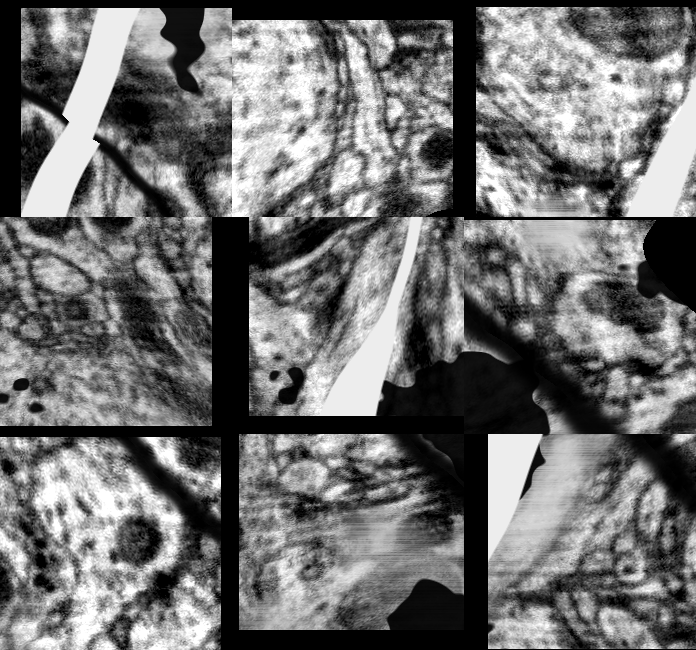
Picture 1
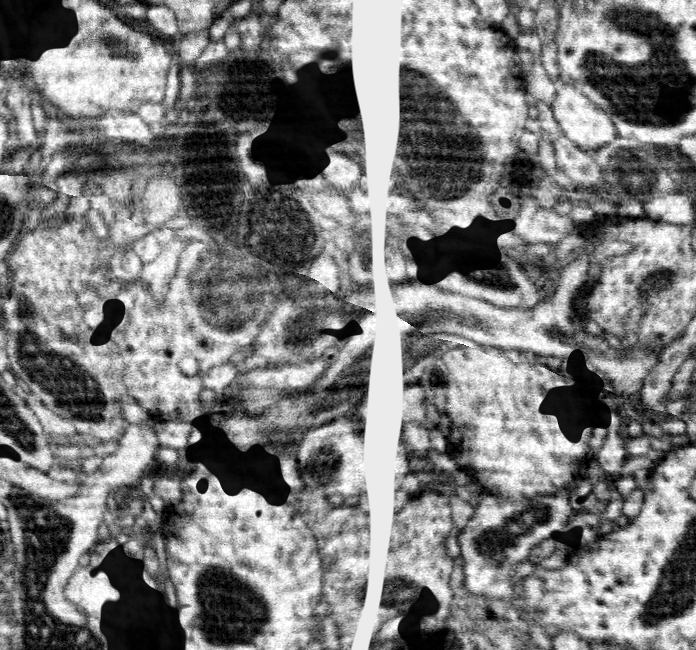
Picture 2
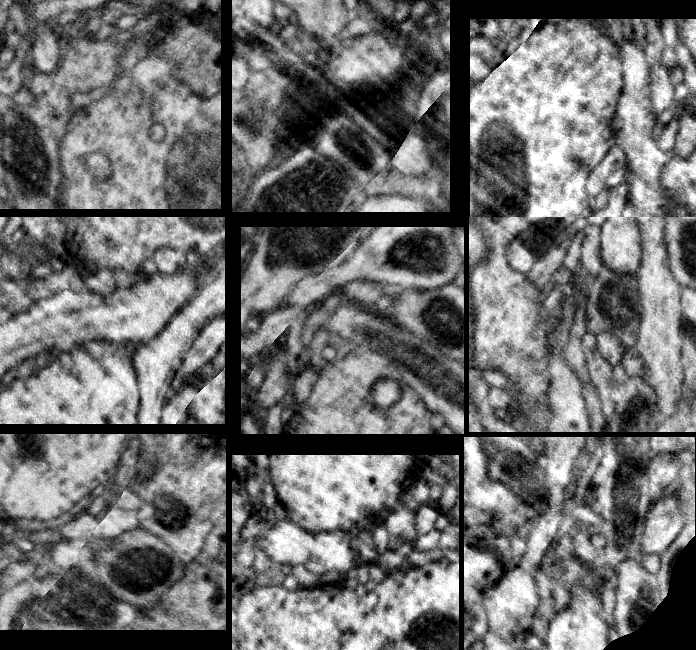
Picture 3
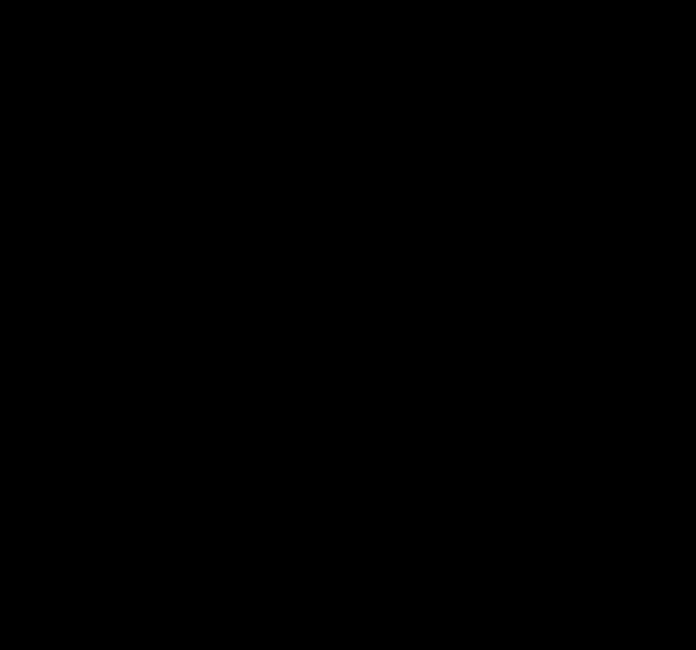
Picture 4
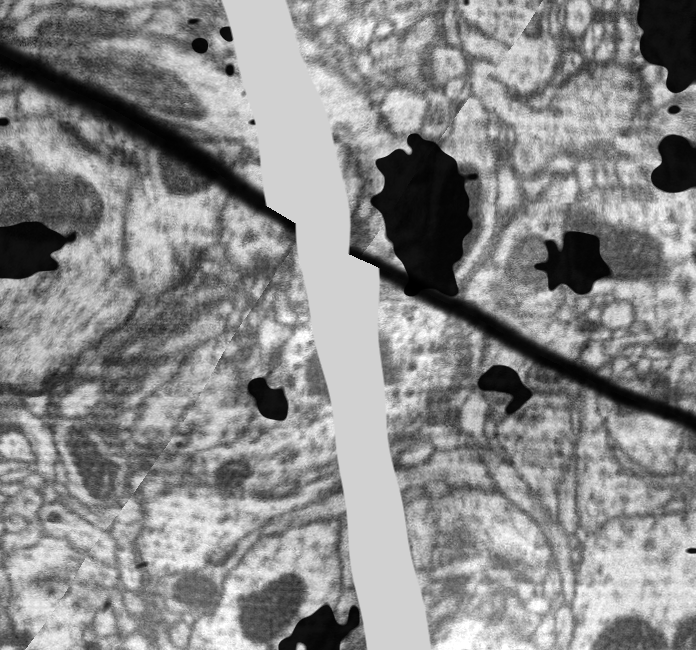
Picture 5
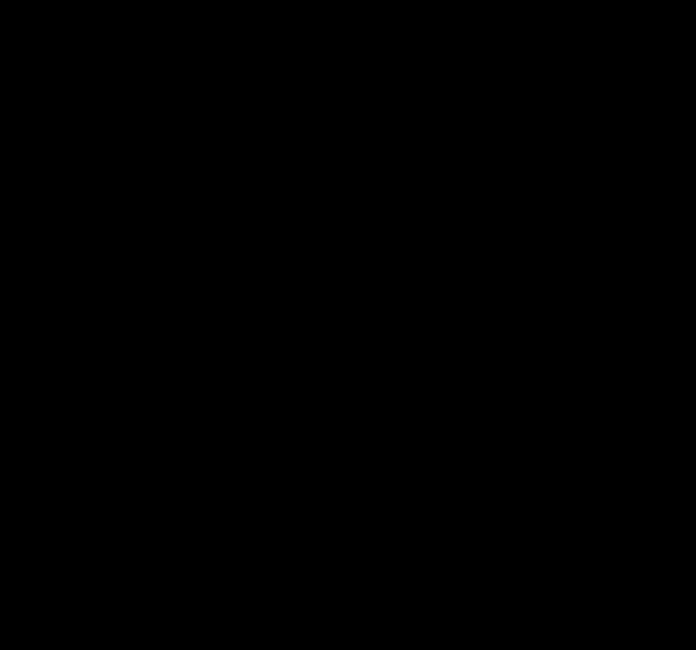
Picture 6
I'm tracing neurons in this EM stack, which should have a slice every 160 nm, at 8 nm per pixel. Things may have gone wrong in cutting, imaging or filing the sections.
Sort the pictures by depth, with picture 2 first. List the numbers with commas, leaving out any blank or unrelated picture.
2, 3, 1, 5

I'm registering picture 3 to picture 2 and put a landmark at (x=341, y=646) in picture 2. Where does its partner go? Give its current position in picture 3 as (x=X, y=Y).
(x=63, y=543)

